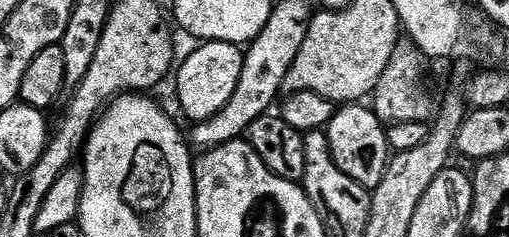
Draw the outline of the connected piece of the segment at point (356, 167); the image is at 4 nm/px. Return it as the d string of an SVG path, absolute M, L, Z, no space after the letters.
M347 103L336 108L325 130L329 139L329 147L337 167L349 175L362 189L373 191L381 183L387 170L389 146L387 129L374 108L363 103Z

